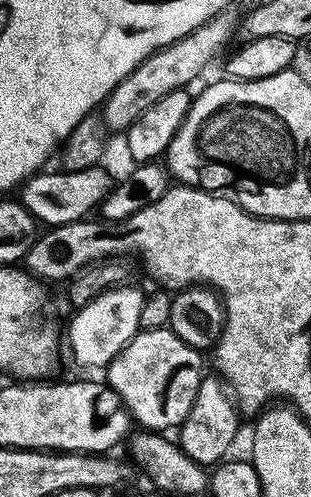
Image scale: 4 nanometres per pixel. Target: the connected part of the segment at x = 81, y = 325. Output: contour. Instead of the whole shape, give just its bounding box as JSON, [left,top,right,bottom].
[70,285,146,368]

